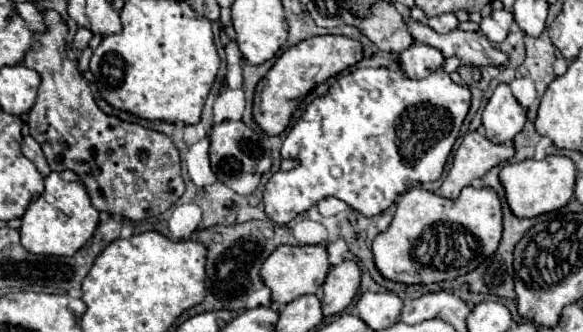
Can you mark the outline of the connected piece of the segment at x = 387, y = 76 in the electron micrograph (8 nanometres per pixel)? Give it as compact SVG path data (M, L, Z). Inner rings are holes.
M378 67L378 69L354 69L354 71L350 69L350 71L344 71L344 73L338 75L338 79L330 85L330 89L328 89L328 93L326 93L324 97L314 99L314 101L306 107L304 115L294 123L294 127L290 129L288 137L284 139L282 149L280 149L280 155L282 155L282 159L296 159L296 161L298 161L298 167L294 167L292 171L278 171L278 173L274 173L274 175L268 179L268 183L266 183L266 187L264 187L264 205L266 205L266 215L268 215L268 219L272 219L272 221L278 223L278 225L286 225L286 223L290 223L296 215L308 211L312 205L316 205L316 203L318 203L320 199L324 199L324 197L338 197L340 201L348 203L352 209L360 211L360 213L366 215L366 217L374 217L374 215L382 213L384 209L388 209L390 205L394 205L396 197L402 195L404 191L408 191L410 187L420 185L420 183L432 183L432 181L440 179L440 175L442 175L442 171L444 171L444 165L446 165L446 159L448 159L448 155L450 155L450 151L452 151L452 145L454 145L454 141L456 141L456 137L458 137L458 133L460 133L462 121L464 121L464 117L466 117L466 113L468 113L468 107L470 107L470 91L468 91L468 87L456 85L456 83L450 79L450 75L448 75L446 71L442 71L442 69L436 69L436 71L432 71L428 77L418 79L418 81L410 81L410 79L402 77L402 71L400 71L400 69L384 69L384 67Z

